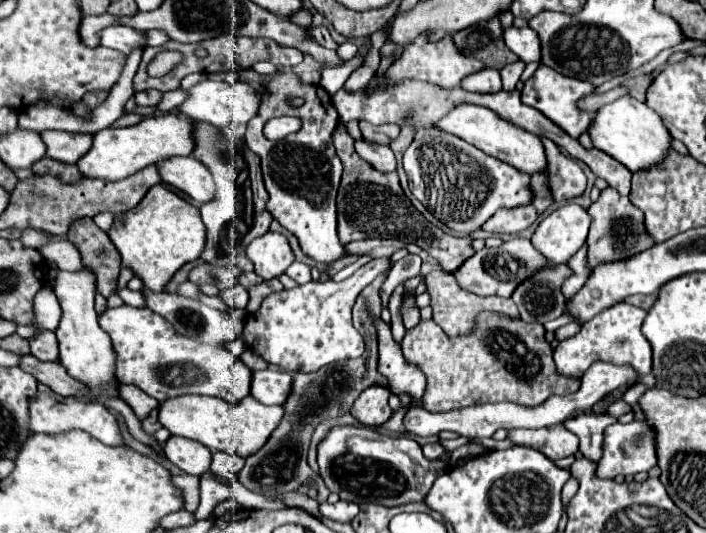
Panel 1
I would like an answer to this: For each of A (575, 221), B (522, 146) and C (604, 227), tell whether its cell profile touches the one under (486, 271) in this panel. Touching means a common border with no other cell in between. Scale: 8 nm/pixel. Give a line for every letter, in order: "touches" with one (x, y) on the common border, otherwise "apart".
A: touches (537, 250)
B: apart
C: apart

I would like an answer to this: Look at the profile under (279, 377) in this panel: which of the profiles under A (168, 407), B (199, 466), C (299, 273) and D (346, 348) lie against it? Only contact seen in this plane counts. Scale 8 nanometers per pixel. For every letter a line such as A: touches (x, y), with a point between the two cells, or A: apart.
A: touches (263, 402)
B: apart
C: apart
D: touches (281, 369)

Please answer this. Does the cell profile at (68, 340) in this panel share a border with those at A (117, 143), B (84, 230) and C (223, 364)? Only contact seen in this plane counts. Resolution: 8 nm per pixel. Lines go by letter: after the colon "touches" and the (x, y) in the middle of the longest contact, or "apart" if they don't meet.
A: apart
B: touches (91, 270)
C: touches (112, 348)

